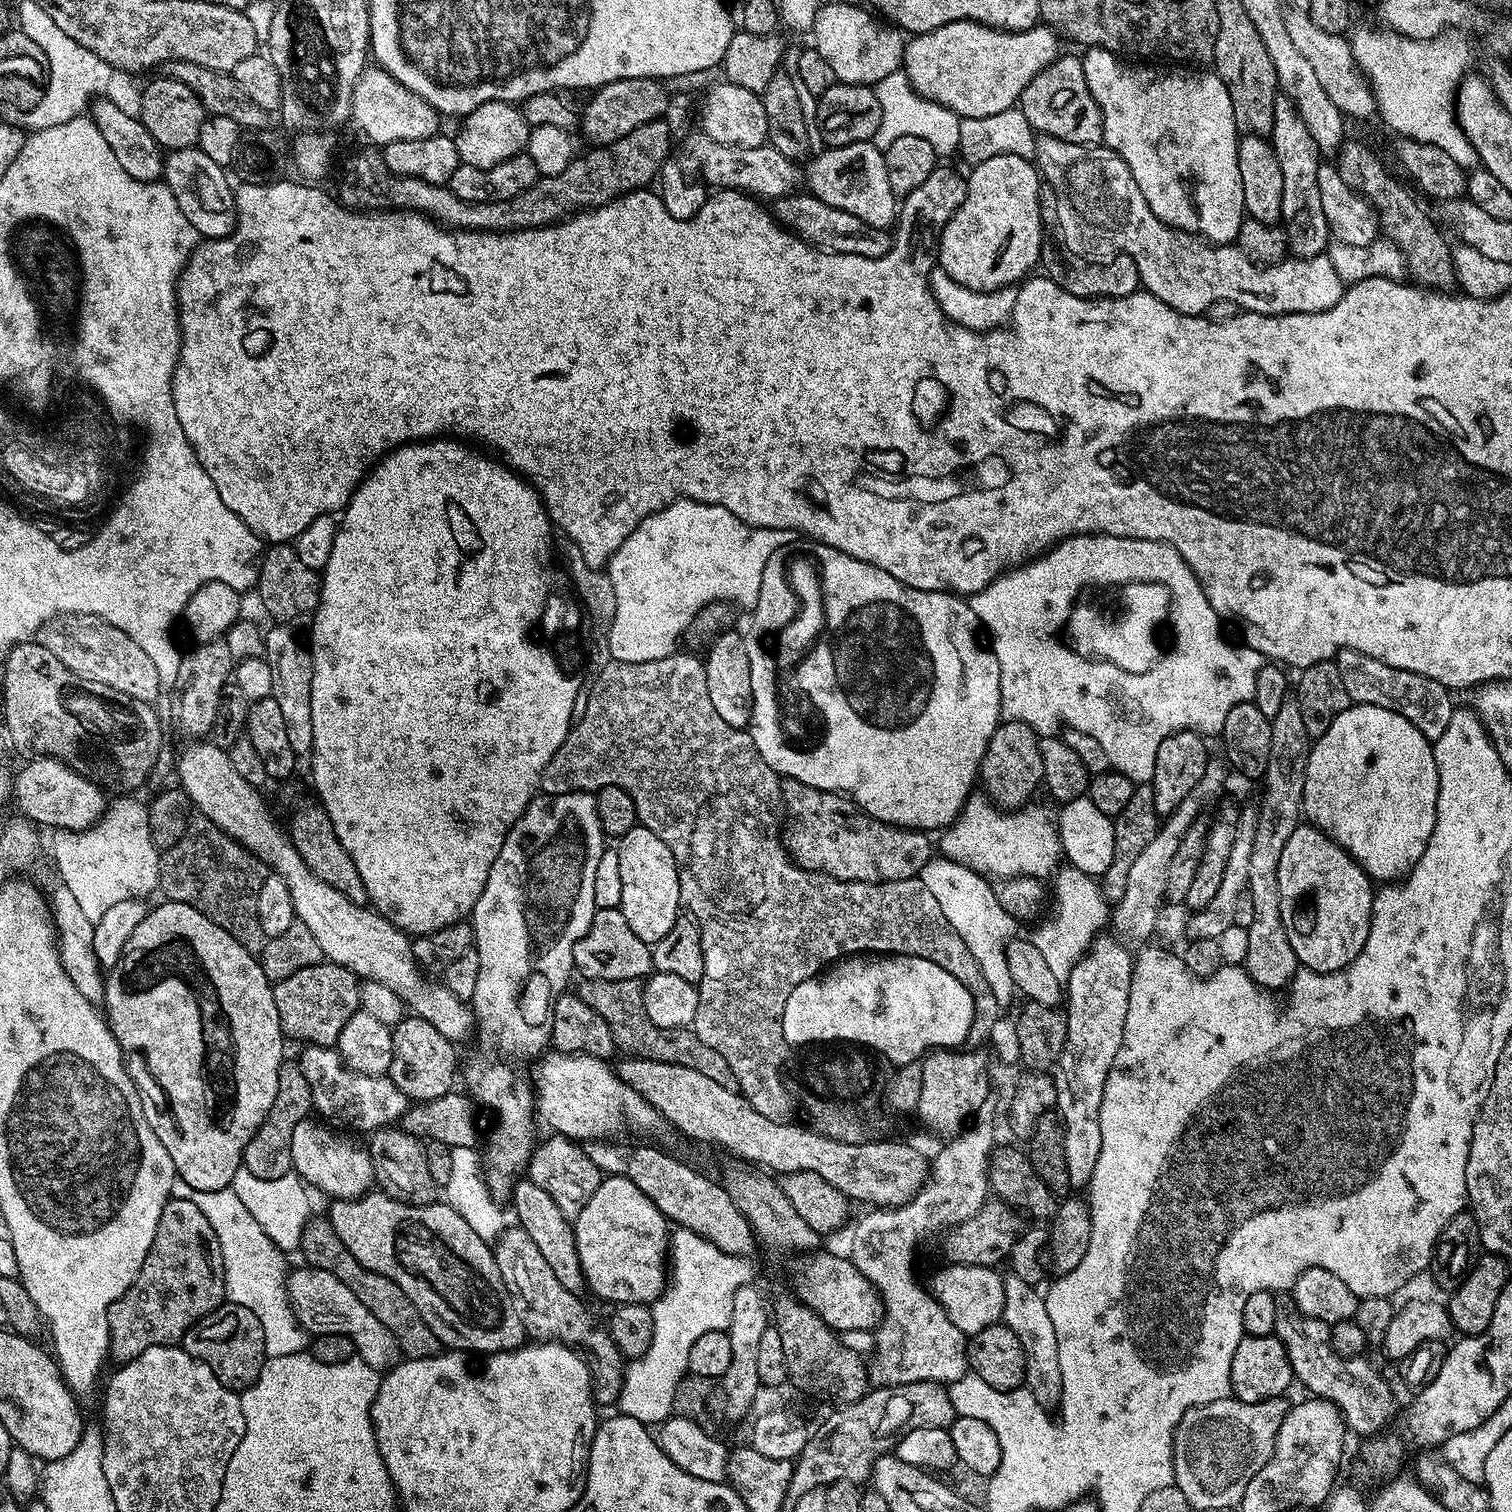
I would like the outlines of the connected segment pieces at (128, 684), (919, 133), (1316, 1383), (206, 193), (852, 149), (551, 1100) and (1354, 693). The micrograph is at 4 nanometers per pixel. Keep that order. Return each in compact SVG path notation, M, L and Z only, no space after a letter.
M62 614L46 621L38 633L38 643L66 670L78 674L78 678L86 678L90 682L102 682L102 686L110 686L113 690L122 690L122 694L130 694L130 698L155 701L155 696L162 689L162 681L154 662L150 662L150 654L142 650L118 626L110 626L97 616L90 614Z
M902 70L896 71L884 78L876 85L879 94L879 105L882 107L882 122L878 134L881 147L888 148L891 142L902 137L923 138L933 146L937 157L944 158L959 151L959 131L961 117L948 107L933 100L920 96L912 88L912 83Z
M1295 1310L1281 1311L1276 1319L1274 1335L1282 1342L1286 1354L1290 1358L1292 1375L1304 1388L1309 1388L1313 1397L1332 1403L1344 1420L1349 1433L1357 1432L1360 1438L1372 1438L1385 1431L1396 1412L1396 1404L1392 1401L1392 1388L1384 1381L1382 1373L1378 1372L1364 1356L1346 1356L1337 1354L1332 1346L1332 1329L1326 1322L1318 1318L1302 1316Z
M198 147L177 148L169 151L164 160L163 183L174 194L178 202L178 210L190 218L190 226L201 237L217 240L229 236L232 227L236 225L236 198L233 185L228 185L228 172L206 158Z
M859 140L837 148L825 147L817 151L807 164L806 188L813 196L830 206L862 218L875 228L891 229L896 224L898 198L894 190L890 190L884 153L875 143Z
M552 1050L541 1055L538 1063L540 1065L536 1068L536 1080L534 1079L534 1108L539 1119L541 1116L552 1127L553 1133L577 1142L587 1142L615 1137L615 1132L623 1126L624 1120L632 1128L656 1128L662 1124L660 1113L654 1111L650 1102L643 1100L638 1093L616 1077L615 1067L608 1060Z
M1349 648L1340 649L1334 657L1334 663L1338 666L1338 674L1342 674L1342 686L1346 686L1346 694L1352 704L1369 704L1394 710L1402 714L1402 718L1418 726L1424 737L1433 742L1442 738L1446 726L1450 726L1450 718L1454 711L1453 693L1434 682L1434 678L1386 666L1386 662L1378 662L1378 658L1370 658L1358 650Z

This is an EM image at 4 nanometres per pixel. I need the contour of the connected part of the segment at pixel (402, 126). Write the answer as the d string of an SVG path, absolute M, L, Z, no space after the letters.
M379 66L365 67L352 95L351 119L376 143L383 146L406 138L430 138L441 131L442 117L421 96L399 84L387 70Z

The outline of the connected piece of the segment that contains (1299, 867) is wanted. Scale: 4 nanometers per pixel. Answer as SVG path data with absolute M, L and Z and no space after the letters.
M1302 822L1290 834L1282 858L1278 858L1278 894L1282 902L1282 926L1286 926L1286 938L1294 946L1297 961L1312 972L1340 972L1354 962L1366 946L1372 921L1374 881L1367 876L1364 867L1338 842L1334 842L1315 824Z

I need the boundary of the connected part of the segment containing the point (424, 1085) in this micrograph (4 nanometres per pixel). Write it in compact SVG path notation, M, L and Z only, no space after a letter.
M405 1015L400 1024L392 1028L394 1058L390 1062L387 1075L392 1077L394 1086L408 1096L409 1101L423 1102L442 1098L453 1091L456 1080L456 1048L439 1030L434 1030L430 1022L421 1016Z

